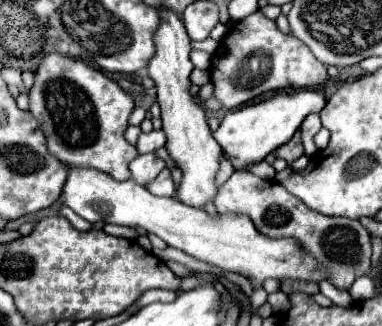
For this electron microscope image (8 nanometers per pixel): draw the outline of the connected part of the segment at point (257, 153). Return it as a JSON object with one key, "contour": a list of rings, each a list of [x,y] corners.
{"contour":[[[294,91],[294,93],[280,93],[272,99],[246,105],[236,111],[228,111],[222,119],[220,127],[214,131],[214,139],[220,143],[224,157],[232,163],[236,171],[246,171],[250,165],[264,161],[268,153],[284,145],[302,125],[308,113],[318,113],[326,105],[322,91]]]}

